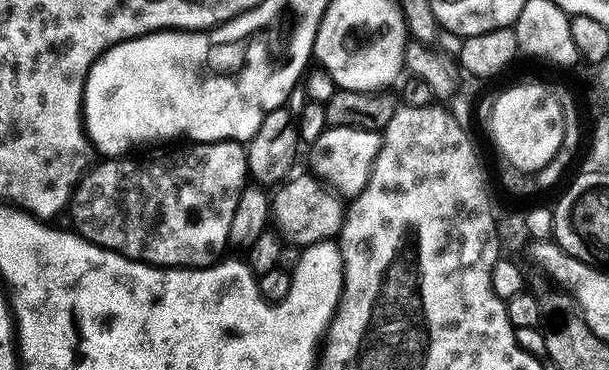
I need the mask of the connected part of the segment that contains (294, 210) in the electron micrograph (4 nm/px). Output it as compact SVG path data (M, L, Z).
M309 173L304 174L294 174L286 178L274 190L278 191L275 193L273 191L271 195L271 223L276 234L286 244L302 249L310 247L313 243L329 241L340 236L346 208L346 204L320 179Z

